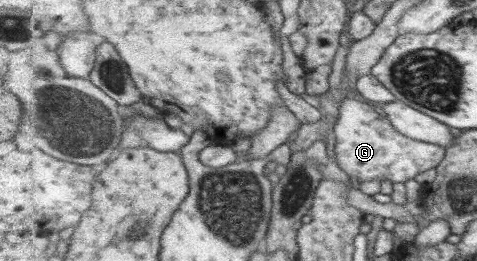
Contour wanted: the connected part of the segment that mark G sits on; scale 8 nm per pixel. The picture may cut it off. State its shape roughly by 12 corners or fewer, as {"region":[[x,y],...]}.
{"region":[[358,96],[340,103],[336,163],[360,181],[410,181],[447,148],[402,135]]}

